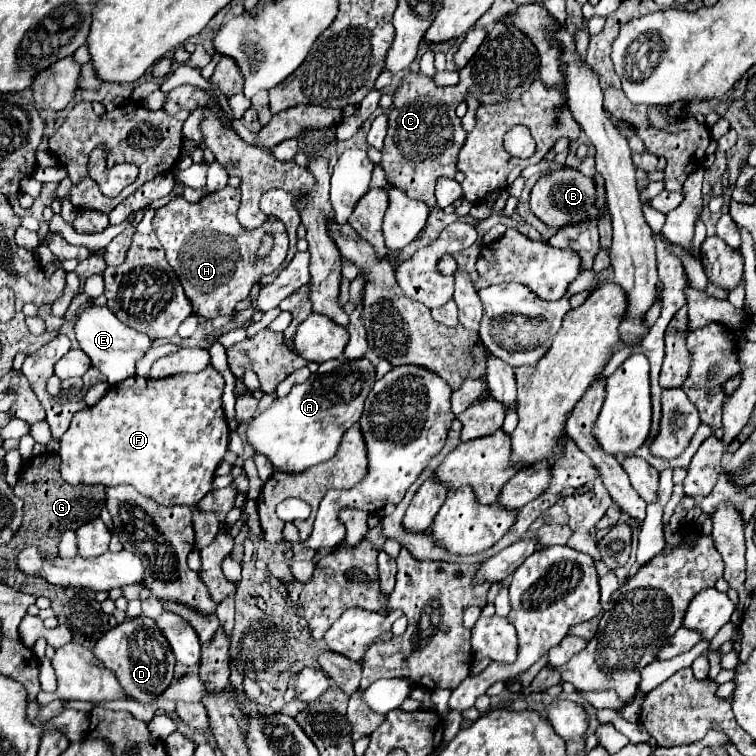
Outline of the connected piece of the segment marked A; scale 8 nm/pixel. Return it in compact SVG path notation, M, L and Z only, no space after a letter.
M337 358L337 360L329 360L323 362L319 366L319 370L315 374L309 376L307 382L303 384L293 384L291 392L283 398L275 398L273 404L257 414L247 428L247 442L251 444L255 454L263 454L271 466L273 472L285 472L285 474L301 474L307 468L311 468L313 464L325 462L331 456L337 454L341 436L353 426L357 424L361 412L363 412L363 402L365 396L369 392L369 388L375 384L375 366L365 358L365 360L345 360L345 358Z

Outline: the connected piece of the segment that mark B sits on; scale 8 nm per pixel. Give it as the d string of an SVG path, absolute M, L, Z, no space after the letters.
M563 168L551 170L537 180L537 184L531 190L529 206L531 212L549 228L559 230L571 224L583 224L587 220L599 220L603 210L595 206L597 202L597 188L595 180L581 174L577 169Z

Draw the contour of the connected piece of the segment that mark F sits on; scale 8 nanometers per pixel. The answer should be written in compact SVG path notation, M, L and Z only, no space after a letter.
M207 366L203 372L199 374L173 374L167 378L159 378L159 380L151 380L151 378L141 378L141 376L131 376L123 382L115 386L109 386L107 394L91 408L79 410L73 416L73 422L69 426L69 430L61 436L61 450L59 450L59 458L61 458L61 466L59 472L63 476L65 482L69 484L103 484L103 486L119 486L119 484L131 484L135 486L141 494L153 498L157 504L163 506L175 506L175 504L185 504L185 506L195 506L207 492L213 490L213 478L215 478L215 468L217 464L223 460L225 452L227 452L227 440L229 440L229 426L221 408L221 396L223 396L223 388L225 388L225 378L213 368Z

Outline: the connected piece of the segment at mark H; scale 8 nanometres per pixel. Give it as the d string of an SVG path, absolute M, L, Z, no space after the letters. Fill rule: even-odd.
M225 186L213 194L205 194L205 198L195 204L175 198L167 206L159 208L153 218L155 234L167 252L167 262L185 290L185 296L193 306L193 314L201 318L233 314L235 304L249 296L251 286L259 282L259 276L275 272L287 256L289 240L280 220L247 230L241 228L241 224L235 224L237 208L239 198L235 196L235 188ZM267 232L275 238L273 250L267 258L257 260L257 248Z

